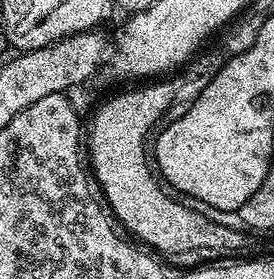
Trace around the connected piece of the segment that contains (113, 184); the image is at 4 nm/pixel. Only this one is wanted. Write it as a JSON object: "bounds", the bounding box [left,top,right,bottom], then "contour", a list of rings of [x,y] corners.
{"bounds":[90,86,214,257],"contour":[[[144,86],[133,87],[136,87],[133,91],[116,95],[97,109],[92,119],[90,170],[96,176],[116,222],[133,240],[153,252],[168,249],[168,257],[182,257],[182,249],[204,247],[214,241],[202,241],[202,217],[205,212],[181,201],[162,186],[150,162],[149,148],[148,151],[144,148],[147,143],[149,146],[150,136],[157,126],[155,118],[160,112],[158,101],[150,101],[150,93],[142,88]]]}

